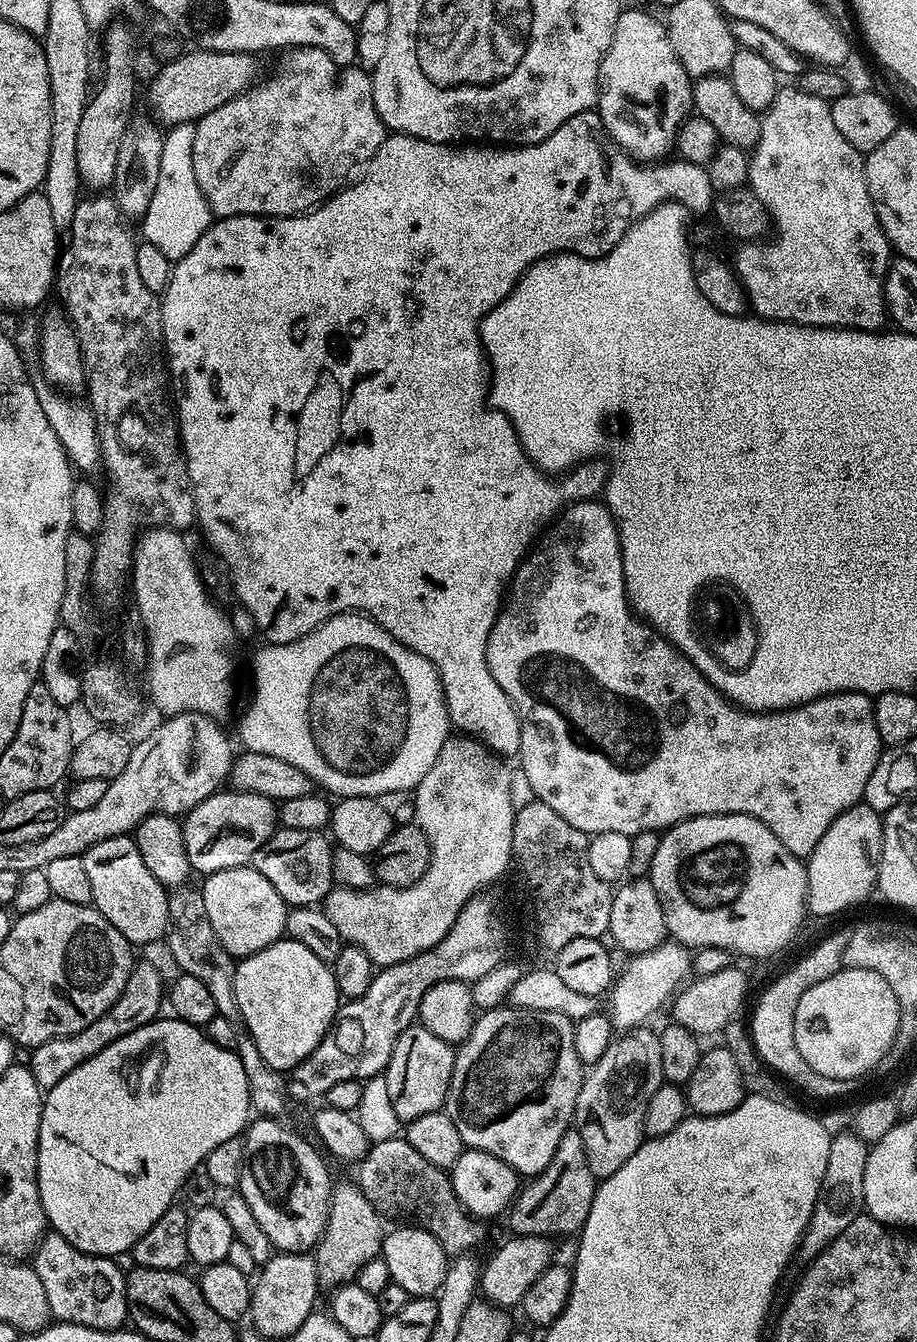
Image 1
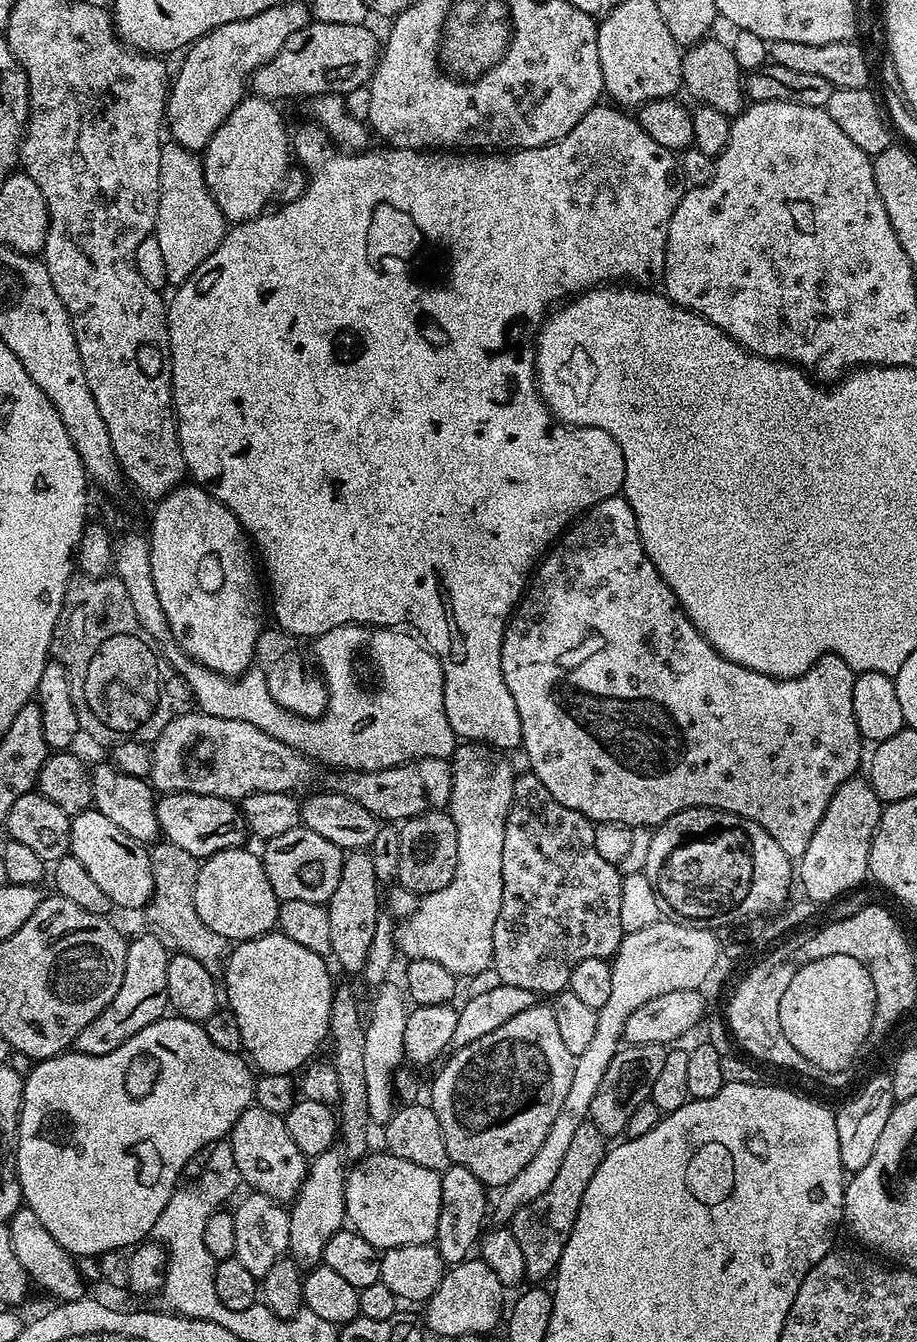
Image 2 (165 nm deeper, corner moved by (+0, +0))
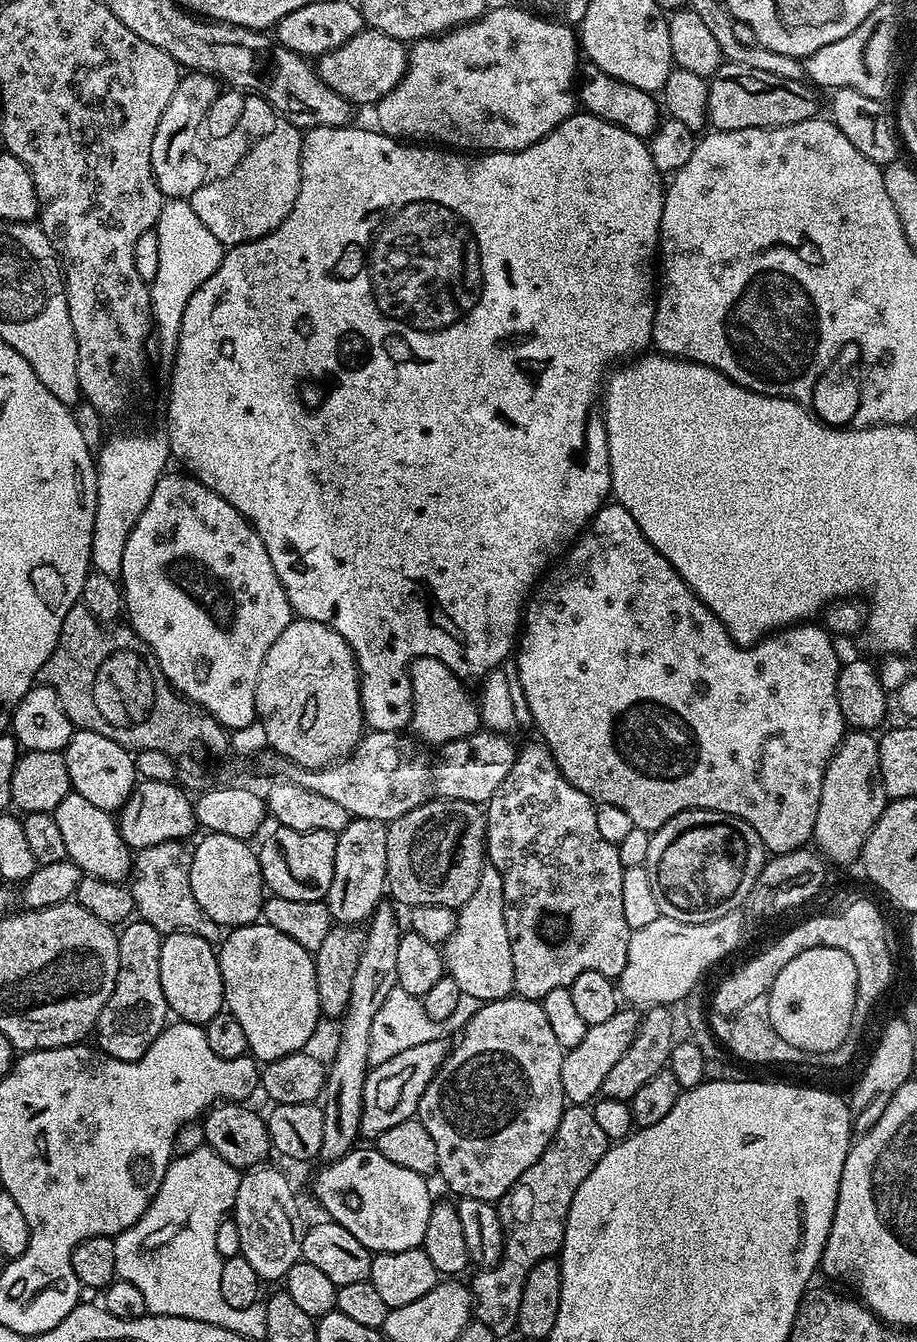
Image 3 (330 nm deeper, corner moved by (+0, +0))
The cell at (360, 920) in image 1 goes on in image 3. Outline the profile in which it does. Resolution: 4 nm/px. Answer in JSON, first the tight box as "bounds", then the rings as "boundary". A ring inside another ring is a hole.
{"bounds":[442,867,514,1002],"boundary":[[[485,867],[474,898],[456,912],[456,928],[444,941],[442,951],[447,975],[458,982],[465,997],[473,996],[476,1002],[487,1002],[504,1000],[513,995],[514,968],[510,938],[506,934],[504,891],[500,872],[496,868]]]}

